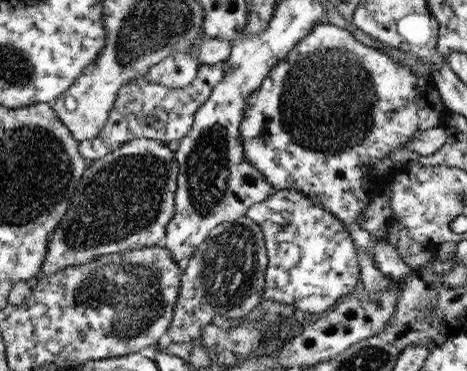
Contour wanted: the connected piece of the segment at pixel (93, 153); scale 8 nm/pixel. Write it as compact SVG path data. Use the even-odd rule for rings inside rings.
M202 63L197 69L196 77L186 87L180 89L146 81L144 76L130 79L120 87L119 97L116 97L117 101L111 109L111 115L103 125L99 136L90 141L80 141L79 152L88 162L91 162L115 152L122 143L134 139L156 139L166 143L175 139L182 140L193 127L196 111L207 102L223 75L224 63L216 63L216 65Z

